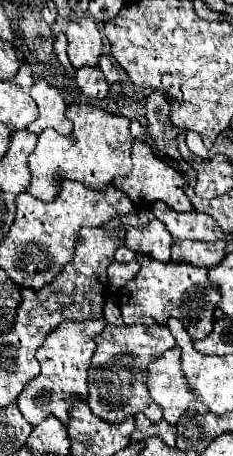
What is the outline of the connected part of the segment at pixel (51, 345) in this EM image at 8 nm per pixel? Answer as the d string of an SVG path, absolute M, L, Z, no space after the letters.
M69 322L59 324L45 340L45 344L37 350L37 360L41 364L41 374L33 378L25 390L17 398L17 408L25 416L31 426L41 424L49 414L53 414L63 424L69 422L69 412L73 406L73 398L87 400L87 370L91 364L91 356L95 352L95 336L101 334L105 322Z

